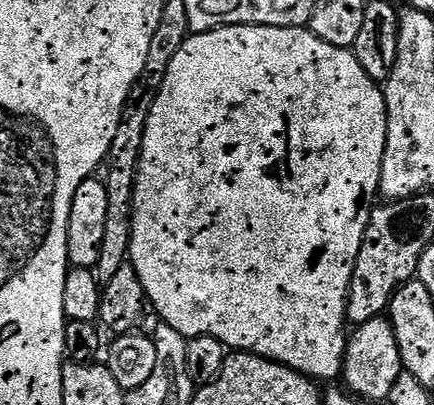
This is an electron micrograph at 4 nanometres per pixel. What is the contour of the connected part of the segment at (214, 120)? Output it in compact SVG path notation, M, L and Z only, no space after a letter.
M223 25L217 29L211 29L205 33L192 33L184 42L182 47L170 59L170 67L164 72L164 78L160 84L160 91L156 94L151 111L148 112L144 138L140 148L140 162L136 168L136 182L132 195L132 238L128 244L128 256L130 264L135 269L138 279L144 284L144 291L148 298L148 304L160 316L159 320L165 325L174 327L187 338L210 335L221 342L224 347L232 351L247 351L255 357L265 357L268 361L277 361L279 365L285 365L301 373L303 377L313 382L332 381L341 376L344 350L346 348L346 333L343 333L346 326L346 306L348 304L348 284L352 278L352 269L356 266L356 256L362 247L362 239L366 231L366 223L370 219L372 210L378 201L380 192L380 176L382 175L382 155L386 151L386 99L384 90L358 63L355 52L352 49L334 47L318 35L314 35L311 29L301 27L262 27L261 25Z

